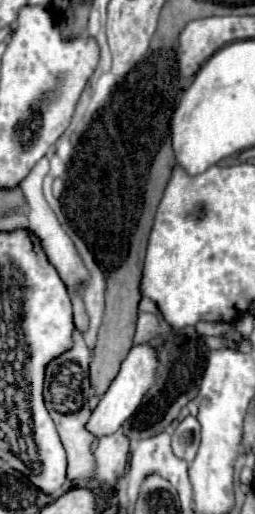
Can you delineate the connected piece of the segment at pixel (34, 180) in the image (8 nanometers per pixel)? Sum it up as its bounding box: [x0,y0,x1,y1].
[20,157,88,289]

